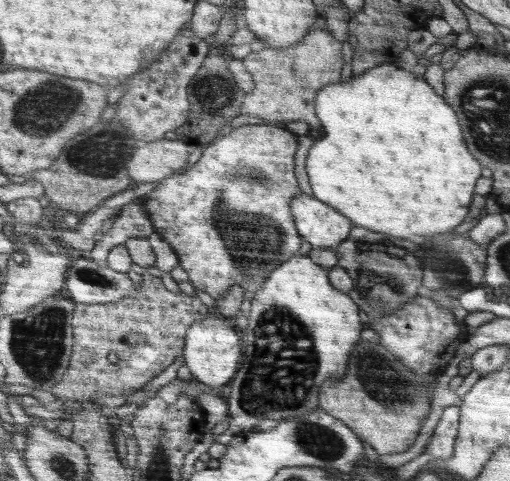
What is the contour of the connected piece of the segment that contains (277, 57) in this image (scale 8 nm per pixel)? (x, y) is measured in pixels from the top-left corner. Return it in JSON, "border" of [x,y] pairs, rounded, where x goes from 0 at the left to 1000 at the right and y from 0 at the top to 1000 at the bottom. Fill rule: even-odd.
{"border":[[[635,52],[620,56],[578,96],[537,100],[524,96],[508,108],[492,108],[473,125],[480,143],[500,162],[496,193],[476,200],[471,237],[514,247],[520,258],[559,266],[567,254],[590,252],[618,264],[629,258],[622,241],[618,204],[633,183],[665,173],[673,146],[669,85]]]}

